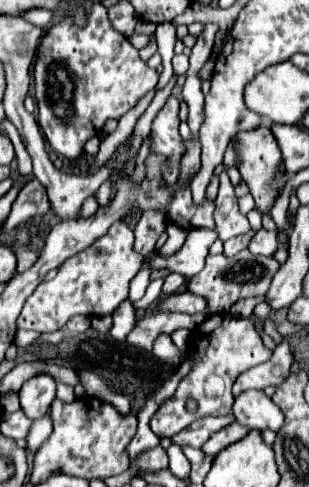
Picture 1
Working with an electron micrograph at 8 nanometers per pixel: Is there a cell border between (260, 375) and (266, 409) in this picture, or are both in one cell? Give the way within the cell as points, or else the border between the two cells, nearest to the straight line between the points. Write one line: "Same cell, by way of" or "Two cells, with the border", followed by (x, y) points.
Two cells, with the border (233, 399), (236, 399), (240, 394), (242, 394), (242, 392), (248, 390), (264, 391)

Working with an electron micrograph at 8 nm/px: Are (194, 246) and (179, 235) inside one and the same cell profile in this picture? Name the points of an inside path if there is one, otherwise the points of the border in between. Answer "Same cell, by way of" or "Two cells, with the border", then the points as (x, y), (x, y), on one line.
Two cells, with the border (159, 253), (165, 257), (170, 257), (176, 254), (176, 252), (178, 252), (178, 250), (182, 248), (184, 242), (186, 241), (187, 231)

